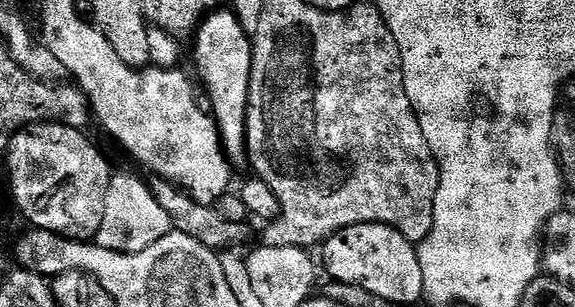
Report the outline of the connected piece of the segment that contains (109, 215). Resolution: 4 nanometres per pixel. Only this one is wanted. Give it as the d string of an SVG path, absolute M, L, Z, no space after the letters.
M111 176L104 203L104 219L98 228L96 244L117 253L139 253L144 251L144 247L152 247L152 243L164 239L164 235L168 235L171 231L172 226L168 219L168 211L164 211L164 207L160 207L160 203L156 203L149 184L145 180L141 181L138 177Z

